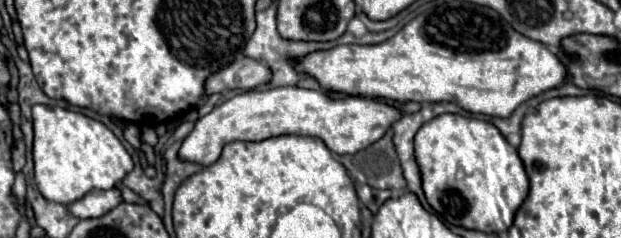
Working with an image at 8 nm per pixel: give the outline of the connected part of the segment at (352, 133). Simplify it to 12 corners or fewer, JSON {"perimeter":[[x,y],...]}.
{"perimeter":[[296,86],[236,94],[200,118],[180,158],[234,140],[314,136],[356,154],[400,120],[372,98]]}

